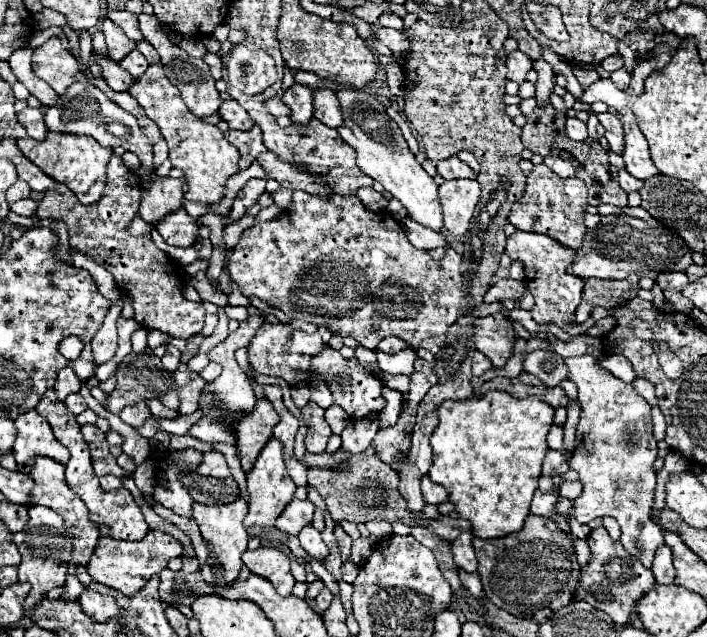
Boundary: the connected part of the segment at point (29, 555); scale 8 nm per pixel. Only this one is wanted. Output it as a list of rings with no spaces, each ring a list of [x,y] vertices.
[[[29,506],[29,524],[21,532],[17,532],[15,544],[23,556],[19,564],[19,582],[29,582],[31,592],[25,600],[25,610],[33,610],[49,590],[65,586],[67,578],[67,566],[73,554],[73,536],[69,532],[63,532],[65,526],[63,518],[57,516],[57,512],[45,508],[45,506]]]

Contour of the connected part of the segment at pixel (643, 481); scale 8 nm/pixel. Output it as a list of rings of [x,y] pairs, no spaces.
[[[583,354],[565,358],[569,368],[569,380],[573,380],[579,388],[579,402],[581,402],[581,420],[577,424],[577,440],[575,452],[569,458],[569,468],[579,472],[579,480],[583,484],[583,492],[575,498],[575,520],[589,524],[595,518],[613,516],[621,526],[621,544],[625,550],[639,558],[641,564],[651,566],[657,548],[663,542],[663,530],[659,524],[651,522],[649,512],[653,504],[653,490],[655,490],[655,472],[653,462],[657,458],[657,440],[653,438],[651,430],[651,406],[645,402],[643,396],[635,392],[631,384],[621,382],[611,372],[597,364],[597,358]]]

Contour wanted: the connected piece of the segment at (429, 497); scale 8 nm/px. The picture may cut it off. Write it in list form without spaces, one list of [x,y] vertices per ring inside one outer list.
[[[427,474],[421,478],[421,492],[423,492],[423,498],[425,498],[427,504],[437,504],[439,506],[439,504],[443,504],[443,502],[449,500],[447,490],[441,488],[439,484],[431,482]]]

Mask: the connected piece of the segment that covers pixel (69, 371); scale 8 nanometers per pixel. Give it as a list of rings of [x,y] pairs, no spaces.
[[[63,368],[59,374],[57,374],[57,382],[55,382],[55,392],[59,396],[59,400],[65,400],[65,396],[73,394],[73,392],[79,392],[81,388],[81,380],[77,378],[77,374],[73,372],[73,368]]]

